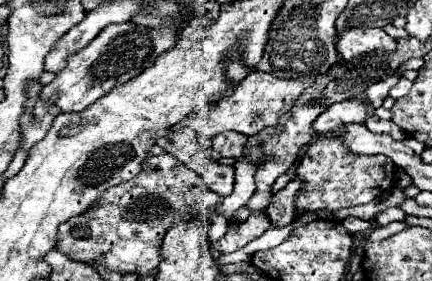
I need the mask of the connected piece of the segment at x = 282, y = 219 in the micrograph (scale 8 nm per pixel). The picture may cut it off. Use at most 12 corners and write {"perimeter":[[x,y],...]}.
{"perimeter":[[293,178],[267,206],[273,226],[287,226],[297,216],[297,190],[305,186]]}

